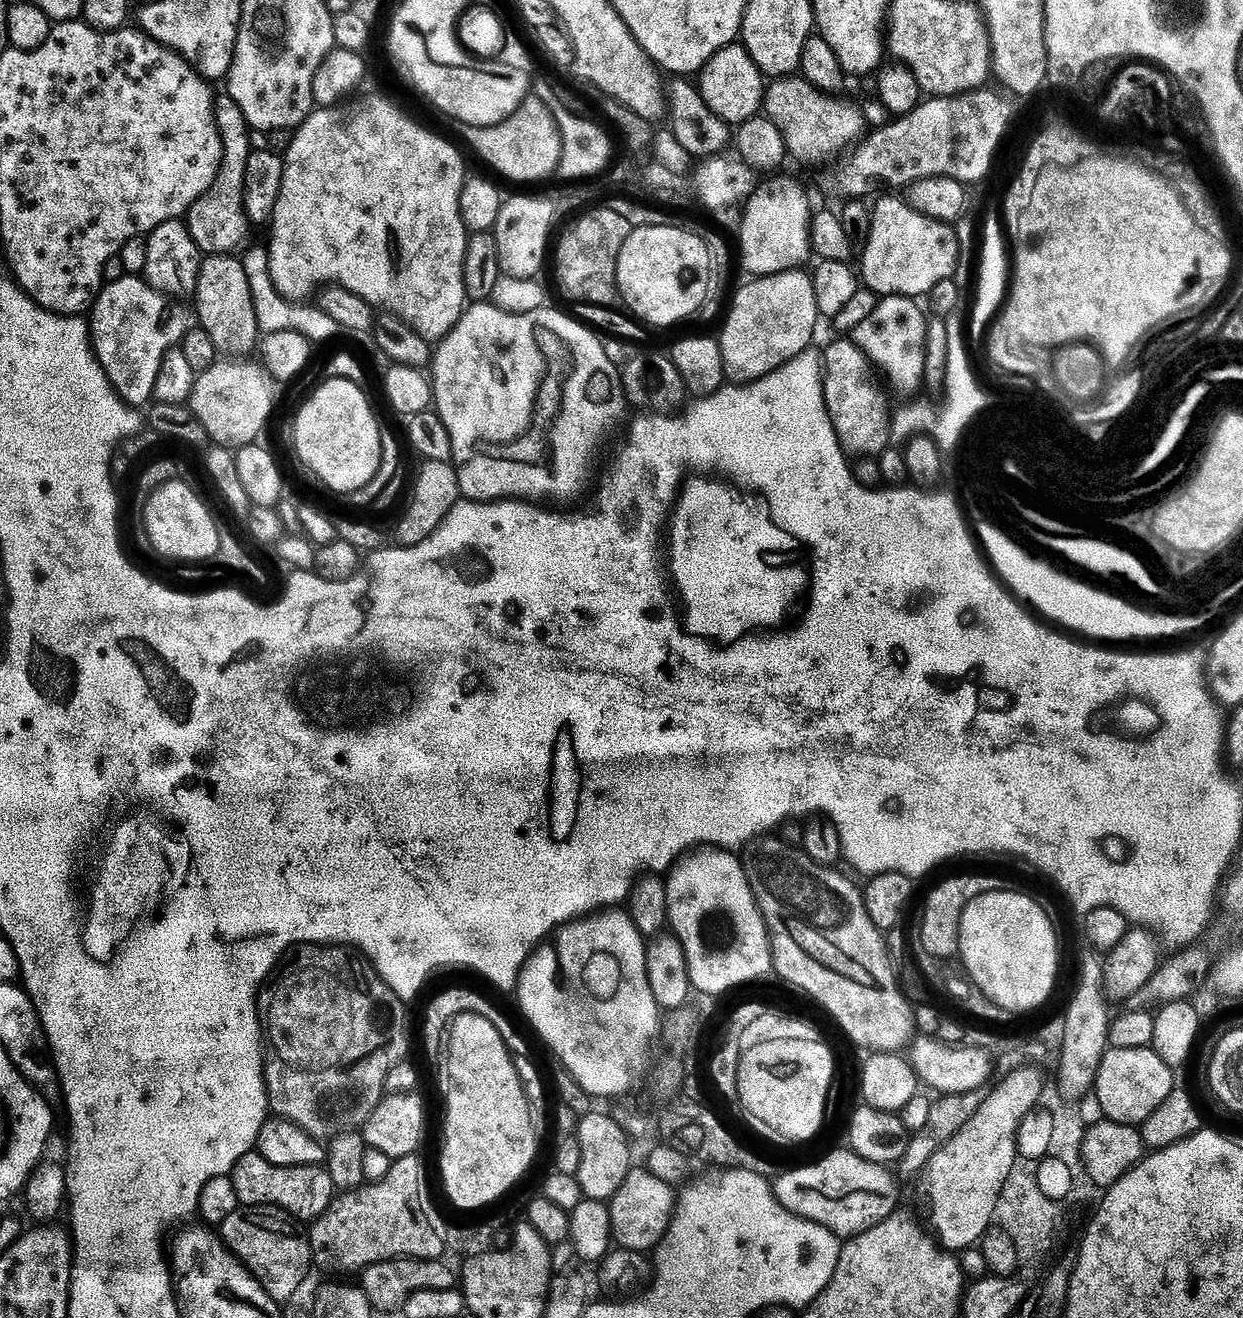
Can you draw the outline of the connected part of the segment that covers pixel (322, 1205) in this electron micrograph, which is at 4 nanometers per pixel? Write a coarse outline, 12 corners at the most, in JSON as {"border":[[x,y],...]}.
{"border":[[258,1154],[230,1175],[241,1205],[315,1222],[338,1195],[327,1167]]}

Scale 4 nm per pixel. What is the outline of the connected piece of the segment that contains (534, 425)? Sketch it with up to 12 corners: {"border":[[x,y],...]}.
{"border":[[473,303],[430,364],[461,493],[540,502],[554,474],[488,470],[528,422],[532,316]]}

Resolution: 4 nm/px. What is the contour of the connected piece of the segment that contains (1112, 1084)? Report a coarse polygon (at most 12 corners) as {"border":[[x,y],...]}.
{"border":[[1151,1046],[1109,1047],[1096,1075],[1105,1117],[1139,1126],[1177,1087]]}

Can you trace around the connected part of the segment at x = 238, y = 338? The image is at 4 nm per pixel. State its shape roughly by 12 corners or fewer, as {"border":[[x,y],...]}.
{"border":[[242,259],[203,261],[199,327],[224,358],[248,358],[262,335]]}

